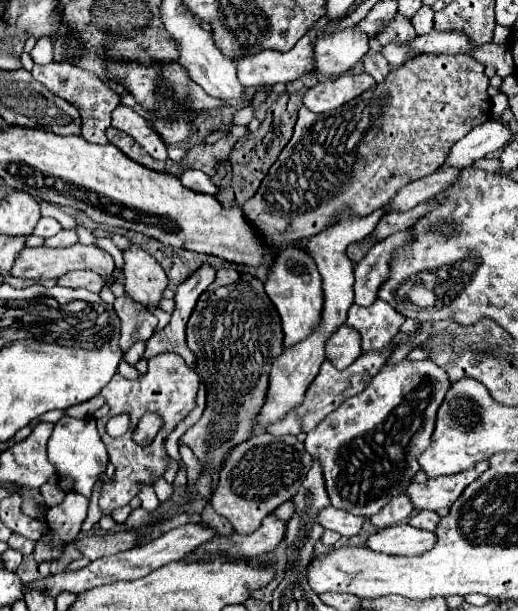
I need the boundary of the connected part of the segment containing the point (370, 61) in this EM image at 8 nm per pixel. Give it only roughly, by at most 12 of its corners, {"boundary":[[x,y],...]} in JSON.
{"boundary":[[377,49],[363,57],[365,71],[383,81],[391,71],[387,59]]}

